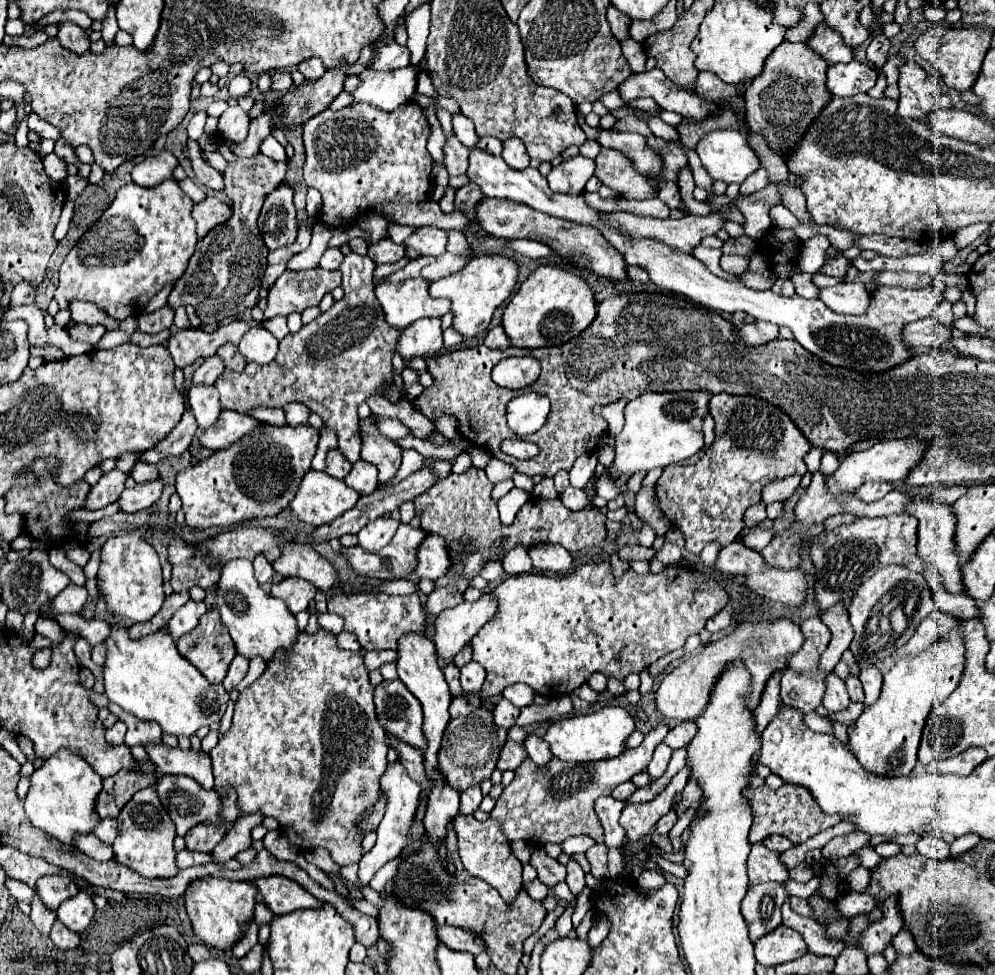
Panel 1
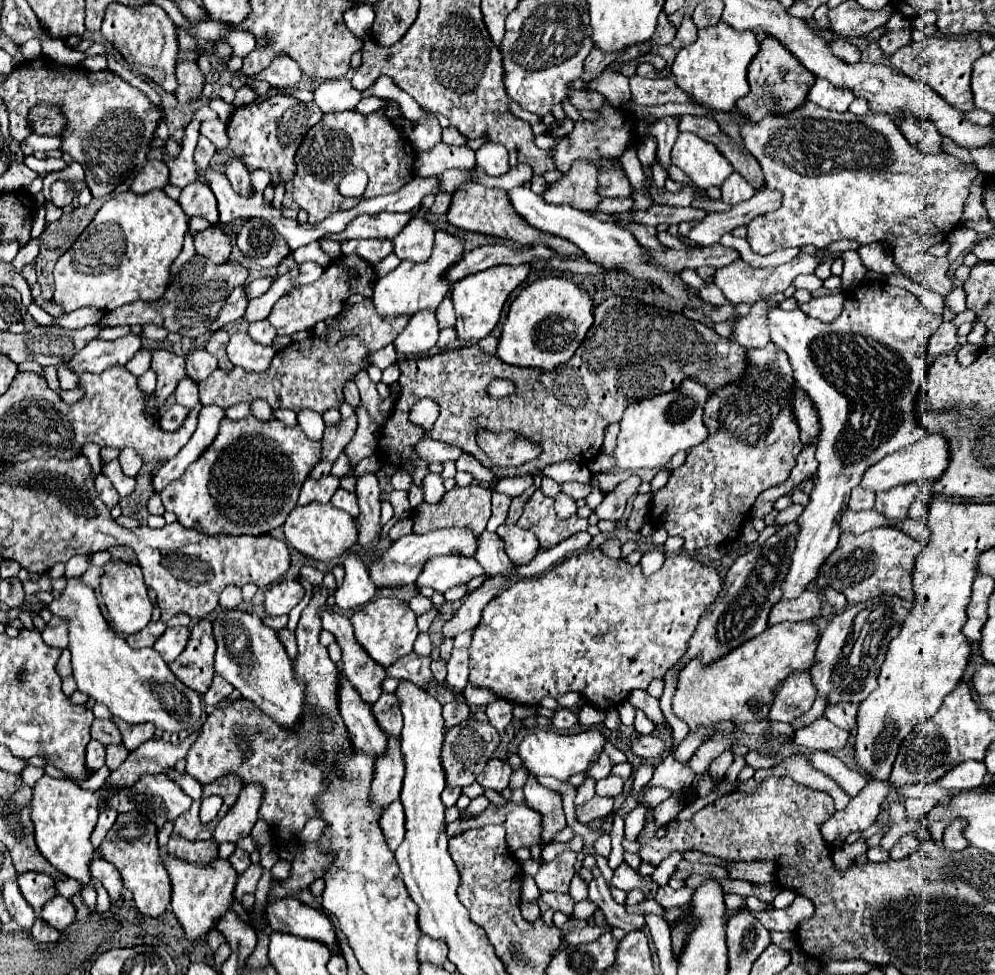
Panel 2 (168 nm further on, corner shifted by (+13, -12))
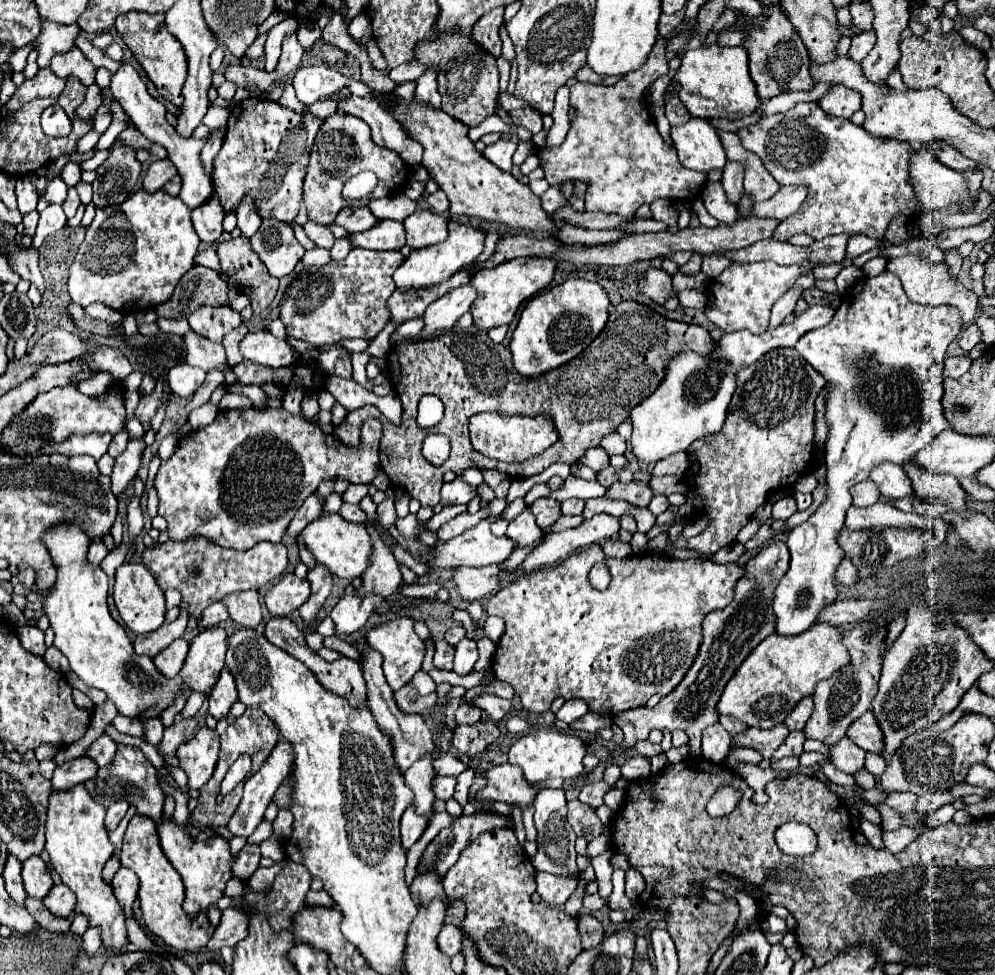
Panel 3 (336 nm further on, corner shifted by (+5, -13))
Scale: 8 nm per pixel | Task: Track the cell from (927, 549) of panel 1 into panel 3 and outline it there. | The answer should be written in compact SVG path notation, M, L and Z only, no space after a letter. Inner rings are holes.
M881 464L871 472L871 480L879 486L881 494L887 500L903 500L907 496L913 496L913 484L909 482L909 476L905 474L905 470L899 464Z

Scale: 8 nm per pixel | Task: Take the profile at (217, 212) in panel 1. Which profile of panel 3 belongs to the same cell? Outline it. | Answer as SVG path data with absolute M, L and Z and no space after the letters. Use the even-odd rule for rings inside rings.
M231 238L227 242L219 242L215 248L223 276L231 282L241 282L241 292L251 296L251 308L255 314L267 310L273 302L279 280L273 278L261 258L251 250L249 240Z

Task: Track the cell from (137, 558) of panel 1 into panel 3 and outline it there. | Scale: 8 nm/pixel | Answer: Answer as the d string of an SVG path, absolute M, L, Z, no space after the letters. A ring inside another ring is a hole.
M121 564L117 568L113 600L115 600L115 606L117 606L123 622L135 634L153 632L165 620L165 596L163 596L163 590L157 586L155 576L143 564Z

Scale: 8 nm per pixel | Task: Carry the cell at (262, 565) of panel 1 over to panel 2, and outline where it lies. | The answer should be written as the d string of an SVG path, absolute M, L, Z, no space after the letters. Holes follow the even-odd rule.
M227 587L219 595L219 607L223 609L237 609L241 603L241 589L239 587Z

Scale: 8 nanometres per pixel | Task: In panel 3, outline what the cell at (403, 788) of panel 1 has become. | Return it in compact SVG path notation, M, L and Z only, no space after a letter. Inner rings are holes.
M409 806L401 818L401 846L403 850L409 850L427 828L427 818L415 814L413 806Z

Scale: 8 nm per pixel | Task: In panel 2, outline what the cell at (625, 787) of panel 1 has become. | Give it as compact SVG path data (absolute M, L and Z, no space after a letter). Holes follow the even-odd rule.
M593 797L583 807L577 807L577 821L589 825L593 819L605 817L613 809L613 799L609 797Z

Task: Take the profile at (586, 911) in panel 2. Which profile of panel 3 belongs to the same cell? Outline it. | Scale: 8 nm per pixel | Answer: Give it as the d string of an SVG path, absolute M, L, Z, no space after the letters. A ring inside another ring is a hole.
M591 894L591 896L585 896L583 898L585 912L595 912L595 910L601 910L605 906L607 906L607 900L603 900L599 894Z

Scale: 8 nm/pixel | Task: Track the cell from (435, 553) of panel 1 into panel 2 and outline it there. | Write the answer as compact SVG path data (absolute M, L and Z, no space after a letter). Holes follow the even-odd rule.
M435 557L423 569L417 579L417 587L433 587L439 593L445 593L451 587L467 585L471 579L481 577L483 567L475 559L467 557Z

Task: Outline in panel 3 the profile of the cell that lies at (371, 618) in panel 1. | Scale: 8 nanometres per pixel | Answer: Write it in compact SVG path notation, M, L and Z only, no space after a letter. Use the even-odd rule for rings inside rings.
M397 616L395 620L373 626L371 630L367 630L365 638L375 650L379 650L383 654L383 672L385 672L387 682L393 684L391 686L393 690L399 690L401 686L405 686L413 678L413 674L417 674L421 670L425 646L423 646L423 640L413 630L413 618L411 616Z

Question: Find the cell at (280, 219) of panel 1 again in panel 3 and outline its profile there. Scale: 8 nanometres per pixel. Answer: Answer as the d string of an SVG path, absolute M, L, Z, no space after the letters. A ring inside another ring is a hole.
M275 218L263 220L249 242L273 278L291 274L305 254L305 248L297 242L293 228L285 222L277 222Z

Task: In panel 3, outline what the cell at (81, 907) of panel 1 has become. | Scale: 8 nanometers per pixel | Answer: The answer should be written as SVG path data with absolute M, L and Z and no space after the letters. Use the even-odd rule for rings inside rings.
M59 884L51 888L43 904L59 918L69 918L73 914L73 906L77 904L77 898L73 898L73 892L65 884Z

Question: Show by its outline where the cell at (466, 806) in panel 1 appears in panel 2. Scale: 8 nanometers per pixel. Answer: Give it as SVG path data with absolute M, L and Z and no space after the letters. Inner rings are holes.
M447 785L447 787L443 789L443 793L441 793L441 799L443 799L445 807L453 807L453 805L457 803L459 795L461 795L461 789L459 789L459 787L449 787L449 785Z

